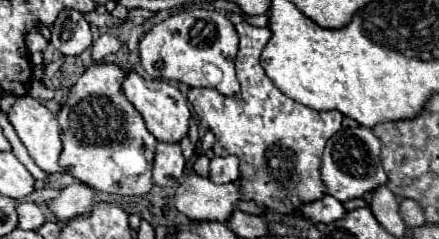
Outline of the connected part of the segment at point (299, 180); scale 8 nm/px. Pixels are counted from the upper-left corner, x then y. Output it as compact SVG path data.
M240 22L234 26L240 38L238 54L236 54L236 76L240 80L240 92L234 96L224 96L220 92L208 90L208 88L190 88L188 100L194 106L194 112L198 114L200 122L210 128L216 136L214 154L216 156L238 156L240 160L240 196L242 200L252 200L258 206L262 206L266 212L278 212L278 214L298 214L302 204L320 200L326 196L326 186L320 178L320 164L322 164L322 152L332 134L336 134L342 128L342 114L340 112L318 112L312 110L288 96L284 96L272 80L264 74L260 66L260 54L264 46L268 44L272 32L268 28L256 28L248 22Z

